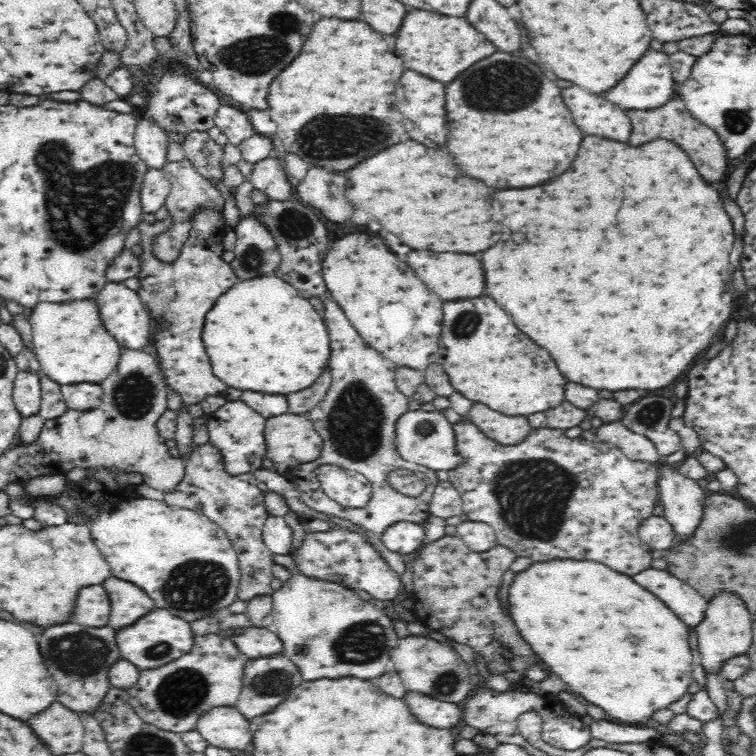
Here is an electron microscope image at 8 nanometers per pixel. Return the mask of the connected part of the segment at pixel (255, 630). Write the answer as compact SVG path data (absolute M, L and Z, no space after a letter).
M248 627L244 632L234 636L232 641L247 656L248 659L262 659L276 655L282 655L284 650L283 642L279 636L262 627Z

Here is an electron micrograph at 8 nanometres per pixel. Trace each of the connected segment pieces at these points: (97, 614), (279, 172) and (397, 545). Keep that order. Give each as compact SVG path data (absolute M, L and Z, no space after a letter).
M104 586L84 588L80 594L80 604L76 612L76 620L86 626L106 626L108 624L108 598Z
M268 157L255 163L248 180L270 200L285 201L293 194L282 163L276 158Z
M400 521L389 526L379 537L386 548L406 555L418 550L428 534L423 523Z

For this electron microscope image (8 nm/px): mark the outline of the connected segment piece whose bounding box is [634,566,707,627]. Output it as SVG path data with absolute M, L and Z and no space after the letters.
M650 567L634 576L638 584L664 600L688 626L695 627L703 618L707 608L704 599L688 583L676 577L667 568Z

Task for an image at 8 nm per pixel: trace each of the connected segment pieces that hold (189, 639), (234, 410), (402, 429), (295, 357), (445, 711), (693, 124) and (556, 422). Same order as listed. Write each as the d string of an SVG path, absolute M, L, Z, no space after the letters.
M152 610L148 616L144 616L144 620L136 622L134 628L126 628L124 632L118 632L116 638L122 656L134 662L140 671L147 671L160 668L192 652L195 636L188 620L172 616L168 610Z
M242 400L226 401L222 407L210 413L207 422L209 440L220 448L228 472L246 475L263 468L262 462L269 458L264 424L266 424L266 418Z
M410 410L400 418L396 426L396 446L398 453L407 461L417 466L422 464L435 470L454 471L465 464L465 459L455 450L453 424L436 410Z
M274 274L235 284L208 312L204 344L214 372L228 386L264 394L310 388L330 362L328 330L318 310Z
M408 692L404 702L412 710L418 722L432 726L432 728L452 728L460 722L460 709L456 704L426 698L416 692Z
M677 95L674 96L674 100L671 103L662 108L656 108L652 112L628 112L628 116L632 120L630 146L638 148L638 146L644 146L644 144L654 142L654 140L668 140L668 142L680 146L690 156L690 160L694 162L696 170L700 172L700 176L702 176L702 180L706 184L720 182L726 176L728 166L730 166L730 170L732 169L733 162L730 156L730 149L715 130L702 124L693 116L688 116L688 114L688 109L685 107L684 102Z
M568 402L550 408L548 412L538 412L528 416L528 424L530 428L538 430L538 428L546 428L546 430L556 430L556 428L572 428L578 426L584 420L584 412L572 408Z

